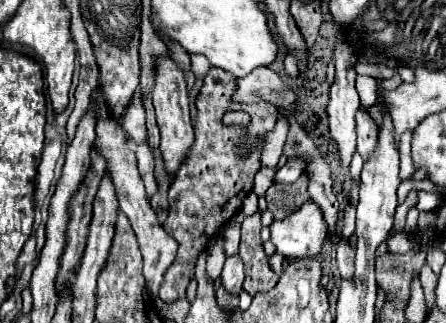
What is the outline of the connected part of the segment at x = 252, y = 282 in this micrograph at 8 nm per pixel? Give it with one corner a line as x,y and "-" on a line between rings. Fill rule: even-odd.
254,213
250,217
244,217
242,223
242,241
240,241
240,251
238,255
244,259
246,265
246,281
244,289
254,295
258,291
270,291
278,275
272,271
268,257
262,249
262,239
260,239
260,213

